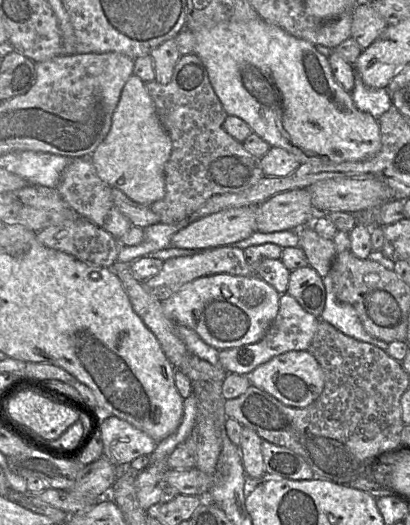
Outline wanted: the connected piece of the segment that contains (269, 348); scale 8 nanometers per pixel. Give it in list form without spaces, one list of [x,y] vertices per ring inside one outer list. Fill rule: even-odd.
[[[281,294],[278,313],[264,336],[252,344],[220,350],[219,362],[227,373],[248,376],[256,367],[277,355],[288,351],[308,350],[319,322],[319,318],[305,311],[290,294]]]

